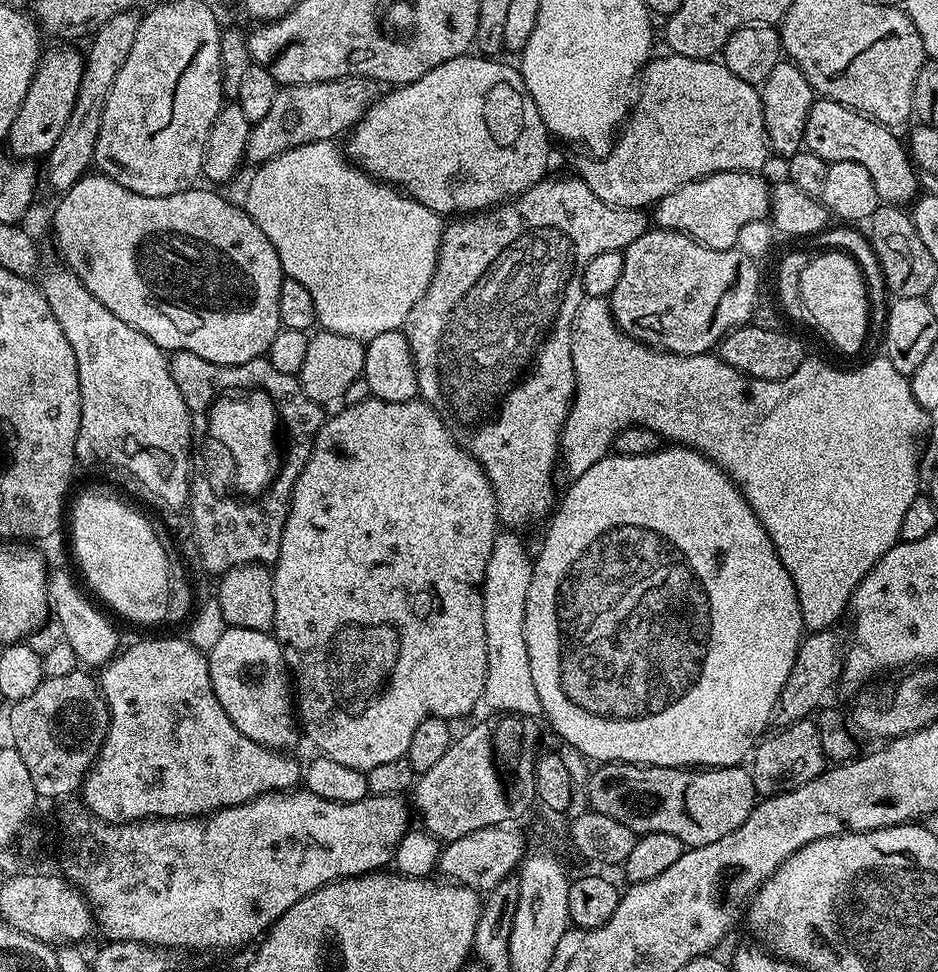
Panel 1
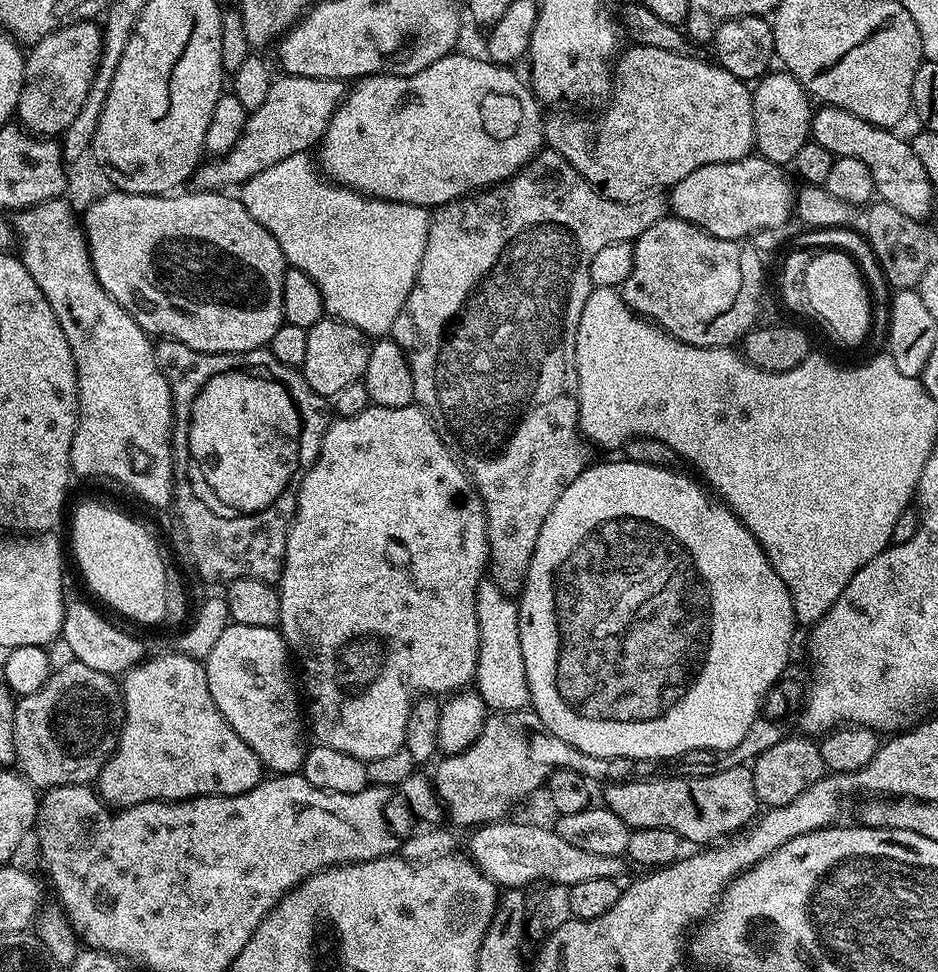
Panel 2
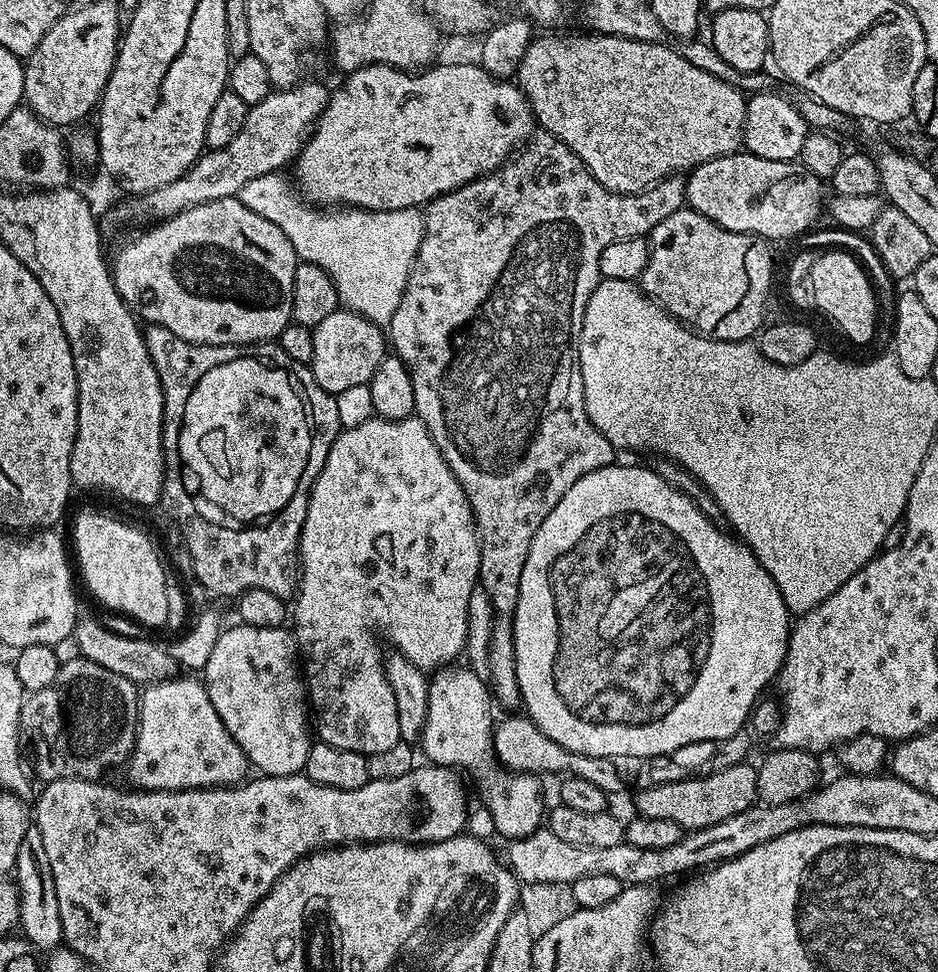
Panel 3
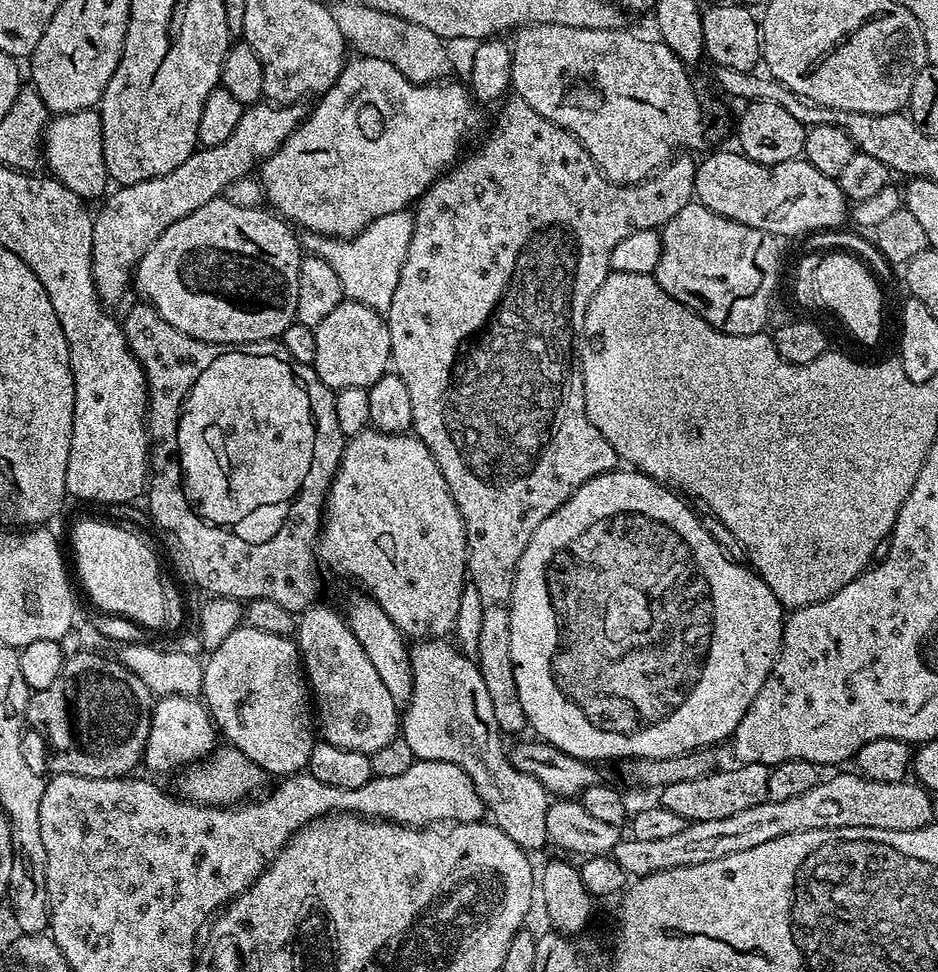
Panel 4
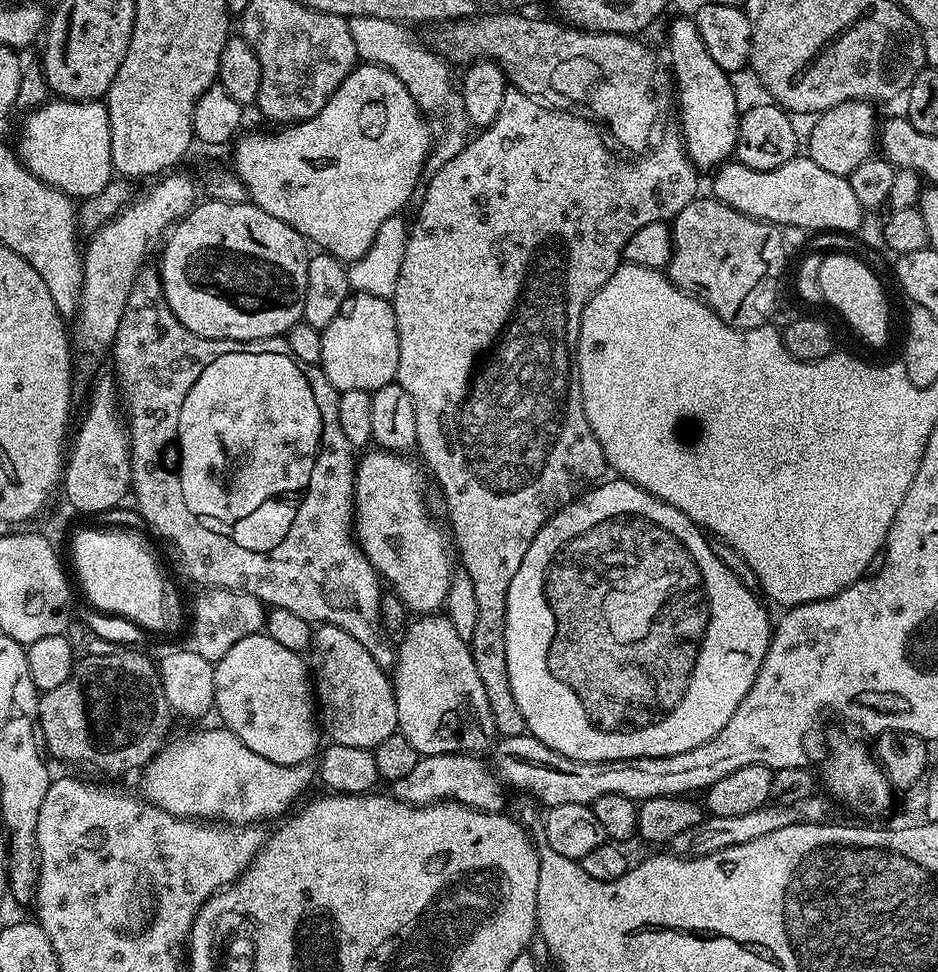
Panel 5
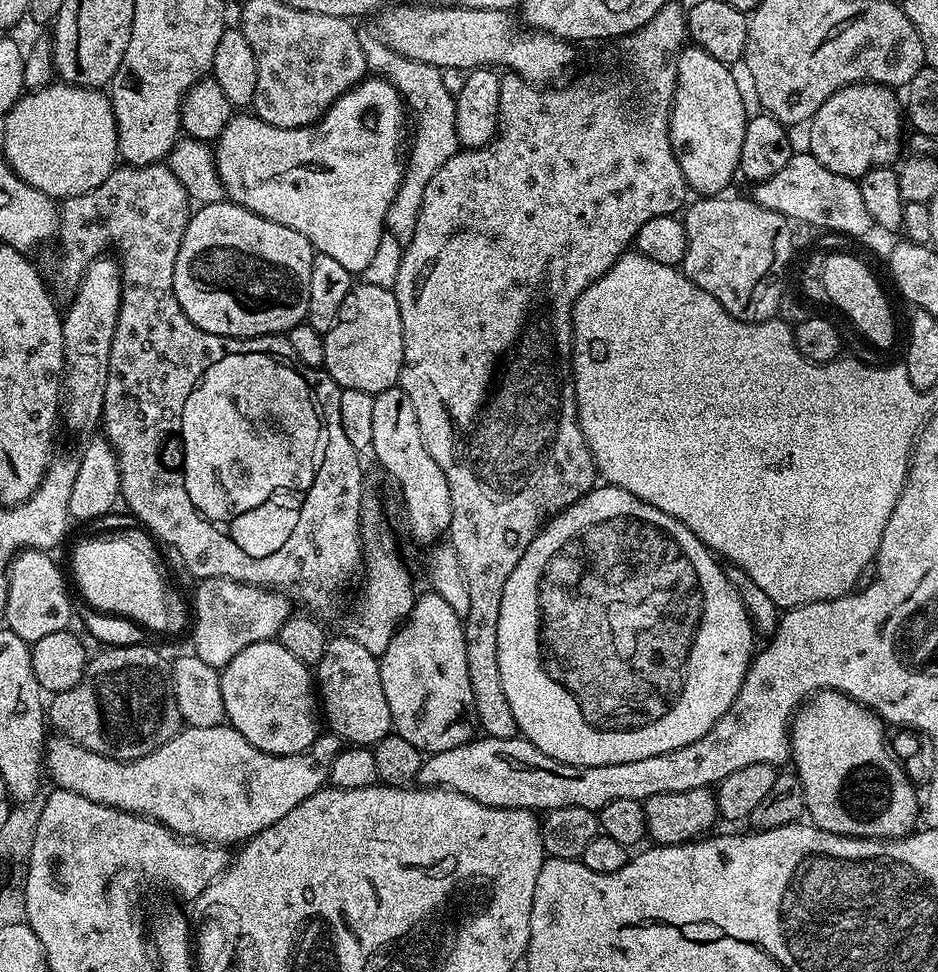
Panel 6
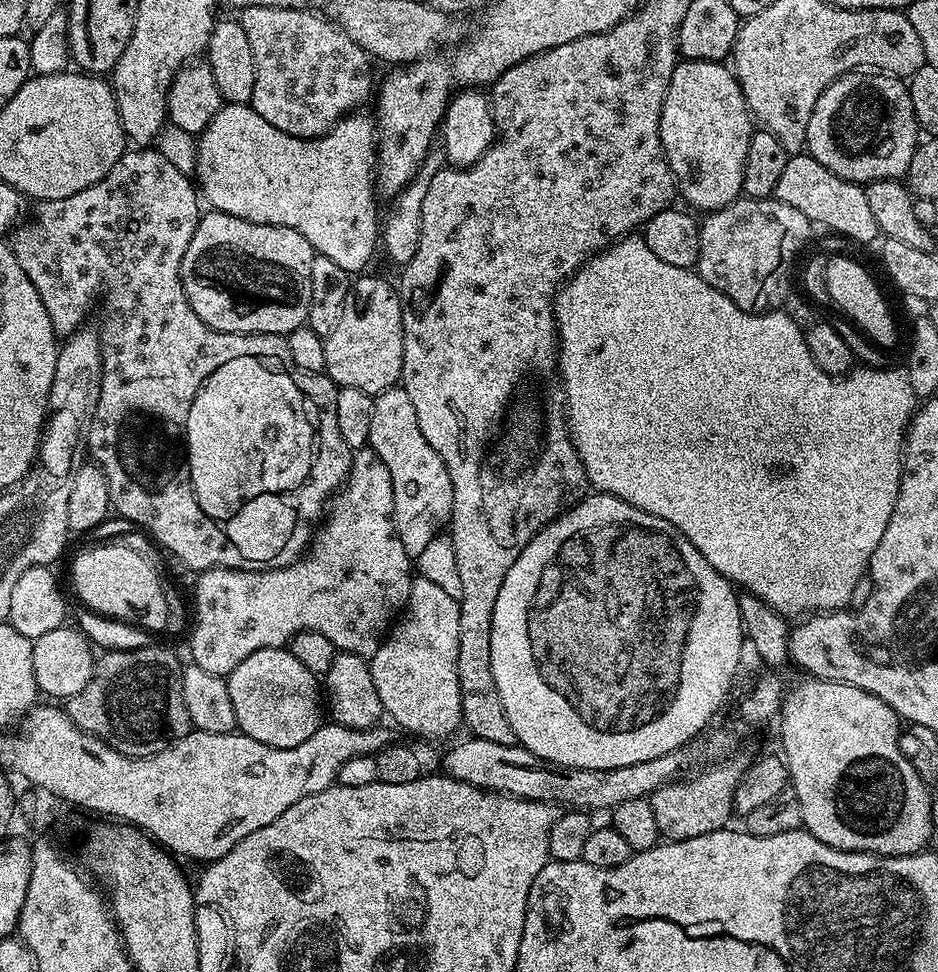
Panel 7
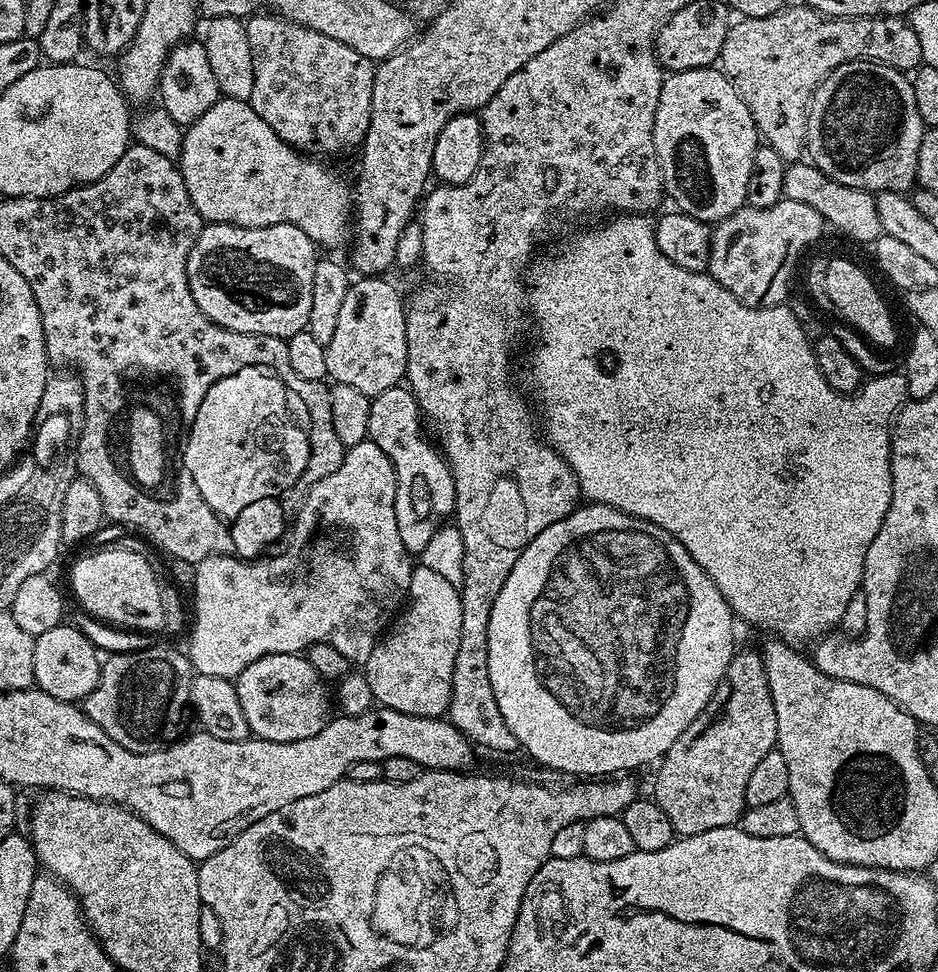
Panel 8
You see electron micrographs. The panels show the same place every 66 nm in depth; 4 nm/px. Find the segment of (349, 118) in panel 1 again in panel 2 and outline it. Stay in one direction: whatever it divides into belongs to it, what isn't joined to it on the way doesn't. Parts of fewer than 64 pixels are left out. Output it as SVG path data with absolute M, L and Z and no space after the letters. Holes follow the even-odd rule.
M280 74L273 79L266 99L258 110L248 113L248 121L226 156L209 159L197 167L191 181L193 189L202 192L228 190L231 184L243 186L254 174L290 158L290 154L308 152L319 145L326 126L346 95L343 80L323 80Z

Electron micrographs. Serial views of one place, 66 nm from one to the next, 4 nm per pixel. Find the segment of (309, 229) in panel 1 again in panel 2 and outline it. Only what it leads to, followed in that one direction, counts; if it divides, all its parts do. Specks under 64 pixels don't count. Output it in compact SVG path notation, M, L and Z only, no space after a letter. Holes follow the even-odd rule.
M308 152L290 154L290 158L282 158L282 162L268 167L267 170L262 170L262 174L254 174L254 178L250 178L239 189L238 199L244 203L250 218L254 218L254 222L266 226L266 230L270 230L270 234L274 234L274 242L278 242L278 246L282 246L282 254L285 261L291 267L302 270L302 274L310 274L310 278L314 278L314 282L324 299L325 313L331 319L346 322L350 326L362 330L365 336L369 338L383 337L385 334L391 333L394 326L394 318L398 318L398 310L406 302L406 298L418 278L418 270L422 266L422 254L426 250L428 221L430 219L429 209L420 208L416 204L403 204L393 200L378 200L375 196L364 196L360 192L354 191L353 188L345 188L344 185L325 178L321 169L314 163L313 157L312 160L310 157L311 155Z

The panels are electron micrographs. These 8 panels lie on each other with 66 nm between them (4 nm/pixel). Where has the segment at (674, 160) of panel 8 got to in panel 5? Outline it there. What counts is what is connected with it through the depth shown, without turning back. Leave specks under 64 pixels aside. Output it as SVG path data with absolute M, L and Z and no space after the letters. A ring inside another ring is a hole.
M691 15L680 16L668 28L668 56L672 59L670 72L674 77L674 88L680 91L680 124L684 127L682 147L688 152L697 169L709 170L725 163L735 153L736 135L742 115L741 105L736 105L736 92L732 89L733 77L710 58L710 50L706 50L706 42L702 42L702 34L698 34L698 26Z

